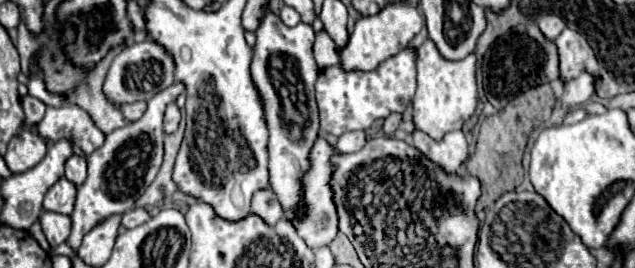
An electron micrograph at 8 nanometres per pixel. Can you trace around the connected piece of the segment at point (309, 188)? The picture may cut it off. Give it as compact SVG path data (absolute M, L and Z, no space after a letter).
M320 134L316 138L316 144L312 146L312 152L308 154L310 168L300 178L300 182L304 184L304 204L300 204L300 208L304 208L304 220L300 220L300 224L294 224L294 228L312 250L330 246L338 234L338 216L336 206L332 204L332 188L328 184L328 180L332 178L332 152L336 152L336 148L330 146L326 138Z

